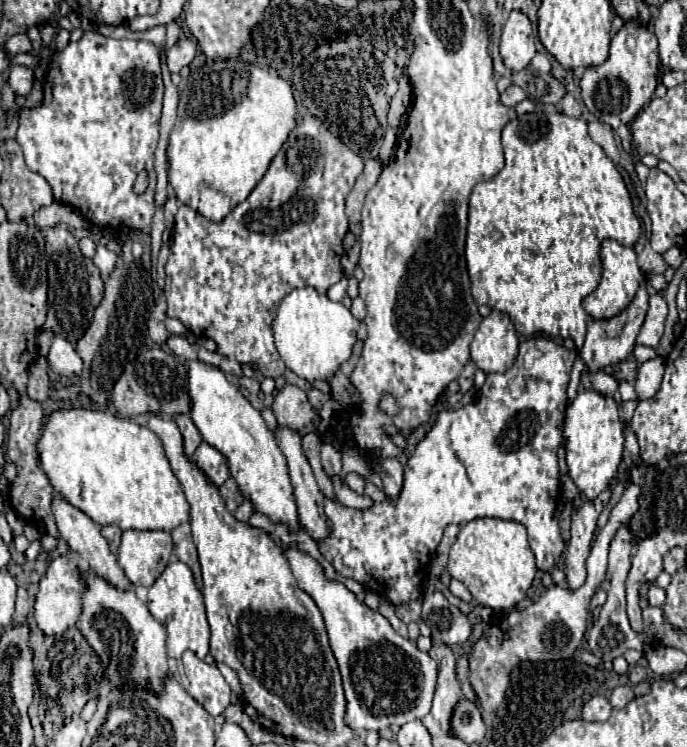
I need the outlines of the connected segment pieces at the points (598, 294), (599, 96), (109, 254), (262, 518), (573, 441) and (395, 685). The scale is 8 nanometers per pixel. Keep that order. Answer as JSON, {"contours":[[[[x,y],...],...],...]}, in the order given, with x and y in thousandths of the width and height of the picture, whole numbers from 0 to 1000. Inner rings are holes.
{"contours":[[[[881,320],[875,323],[875,355],[878,355],[878,363],[875,363],[875,376],[869,382],[869,387],[854,395],[849,400],[849,411],[852,416],[863,424],[863,427],[886,427],[892,422],[898,422],[901,416],[907,416],[918,400],[924,398],[927,387],[930,387],[930,379],[936,373],[936,365],[927,355],[927,341],[918,331],[910,331],[892,320]]],[[[910,31],[907,39],[892,50],[886,76],[869,90],[852,92],[846,106],[846,130],[854,146],[878,165],[898,173],[901,167],[918,165],[930,146],[951,130],[959,98],[956,52],[942,33]]],[[[141,325],[135,352],[143,360],[147,360],[147,368],[150,368],[150,371],[156,371],[156,368],[162,365],[162,360],[167,357],[167,347],[170,347],[170,344],[167,344],[164,336],[159,336],[153,328]],[[156,363],[159,363],[159,365],[156,365]]],[[[370,687],[360,700],[368,705],[383,708],[389,714],[396,714],[400,708],[400,704],[393,695],[380,687]]],[[[849,521],[822,548],[820,564],[820,590],[822,590],[822,614],[828,625],[828,639],[837,644],[843,657],[863,668],[886,644],[898,636],[898,622],[907,612],[907,566],[901,558],[901,545],[892,531],[881,531],[863,521]]],[[[429,727],[415,732],[415,746],[432,783],[456,799],[473,829],[479,861],[502,922],[502,971],[511,976],[552,979],[566,971],[587,971],[601,963],[616,963],[627,949],[636,888],[622,874],[610,871],[592,853],[584,853],[552,818],[543,818],[525,807],[499,780],[479,778],[467,754],[450,740],[438,738]]]]}

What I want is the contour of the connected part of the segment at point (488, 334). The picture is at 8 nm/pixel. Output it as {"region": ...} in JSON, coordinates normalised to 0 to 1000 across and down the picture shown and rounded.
{"region":[[[715,416],[686,456],[686,481],[706,499],[735,499],[753,478],[753,448],[738,419]]]}

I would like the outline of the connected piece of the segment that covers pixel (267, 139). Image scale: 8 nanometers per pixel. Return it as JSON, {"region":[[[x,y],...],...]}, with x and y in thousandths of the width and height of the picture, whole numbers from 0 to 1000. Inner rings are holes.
{"region":[[[304,82],[281,98],[263,116],[261,149],[246,181],[246,242],[263,272],[281,277],[307,296],[322,296],[339,277],[362,264],[394,213],[406,205],[421,178],[429,173],[432,138],[424,114],[374,87],[354,82]]]}

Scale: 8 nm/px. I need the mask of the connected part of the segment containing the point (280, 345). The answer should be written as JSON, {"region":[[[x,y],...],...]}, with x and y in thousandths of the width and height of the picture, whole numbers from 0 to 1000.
{"region":[[[441,384],[412,398],[397,427],[397,451],[409,481],[429,502],[447,510],[473,510],[491,497],[496,486],[511,478],[520,438],[523,430],[496,406],[482,403],[456,384]]]}

